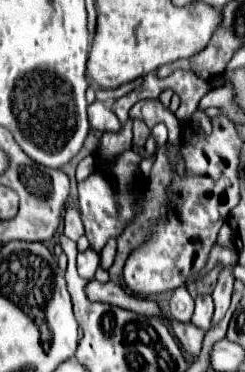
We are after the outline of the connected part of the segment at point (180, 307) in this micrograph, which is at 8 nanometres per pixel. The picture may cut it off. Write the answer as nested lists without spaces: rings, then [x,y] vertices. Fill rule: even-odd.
[[[186,286],[176,288],[172,292],[172,298],[170,298],[170,314],[172,314],[172,318],[178,320],[178,322],[190,322],[192,312],[194,312],[194,300],[188,294]]]

